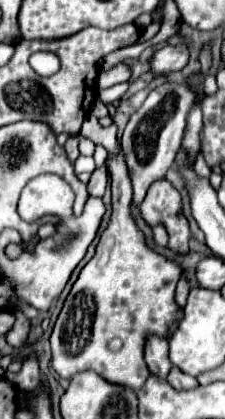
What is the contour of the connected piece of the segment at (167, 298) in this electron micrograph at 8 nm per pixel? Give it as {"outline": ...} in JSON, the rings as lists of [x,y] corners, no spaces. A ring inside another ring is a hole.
{"outline":[[[123,154],[109,156],[107,164],[113,192],[111,220],[97,244],[95,256],[79,272],[55,322],[51,364],[65,380],[83,370],[95,370],[109,384],[127,386],[137,392],[151,374],[143,352],[147,338],[169,338],[185,318],[183,308],[175,302],[175,288],[183,270],[175,260],[155,252],[147,244],[145,232],[137,226],[131,214],[133,190]]]}

